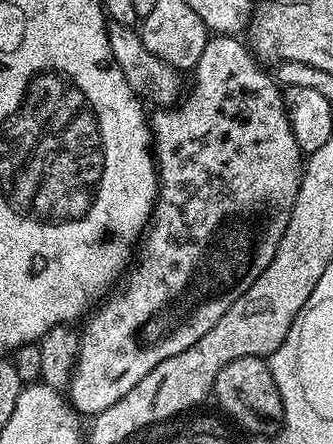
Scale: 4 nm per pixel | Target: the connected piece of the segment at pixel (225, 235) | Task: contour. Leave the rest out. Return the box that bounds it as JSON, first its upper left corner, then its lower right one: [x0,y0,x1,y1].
[68,34,304,416]

